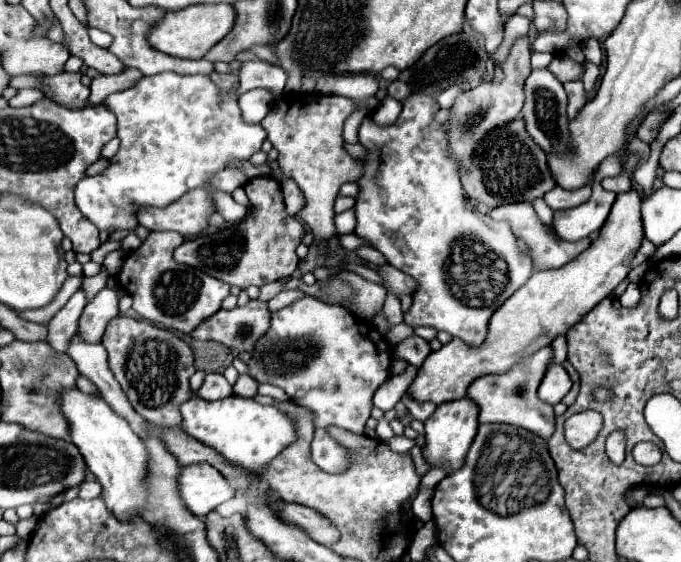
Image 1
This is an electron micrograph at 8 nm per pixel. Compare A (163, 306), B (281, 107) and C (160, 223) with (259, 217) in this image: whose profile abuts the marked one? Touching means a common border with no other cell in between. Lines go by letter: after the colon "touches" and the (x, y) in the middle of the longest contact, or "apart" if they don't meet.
A: touches (197, 267)
B: touches (302, 222)
C: touches (195, 236)

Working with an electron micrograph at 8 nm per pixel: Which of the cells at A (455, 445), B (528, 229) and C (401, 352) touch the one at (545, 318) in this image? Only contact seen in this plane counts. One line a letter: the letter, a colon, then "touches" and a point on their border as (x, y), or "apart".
A: touches (451, 401)
B: touches (565, 263)
C: touches (425, 359)

